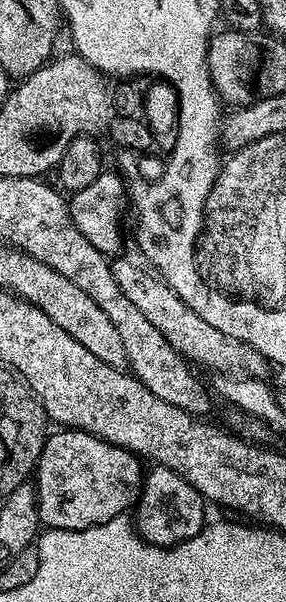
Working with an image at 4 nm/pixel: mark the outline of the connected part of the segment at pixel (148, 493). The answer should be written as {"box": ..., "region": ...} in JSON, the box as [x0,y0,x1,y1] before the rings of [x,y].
{"box":[136,464,208,548],"region":[[[154,464],[151,469],[151,472],[149,469],[145,473],[136,505],[136,531],[147,544],[154,544],[158,548],[173,548],[181,540],[192,538],[202,531],[208,520],[208,504],[202,493],[197,492],[188,482],[184,482],[180,474],[168,470],[162,464]]]}

